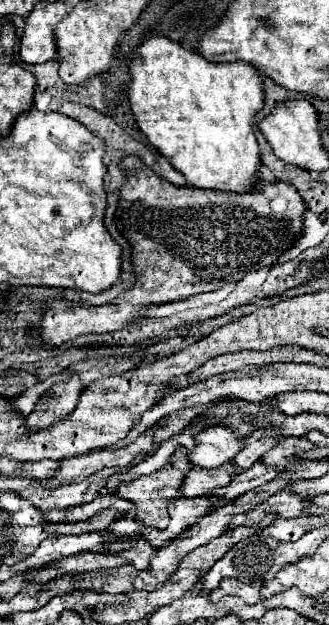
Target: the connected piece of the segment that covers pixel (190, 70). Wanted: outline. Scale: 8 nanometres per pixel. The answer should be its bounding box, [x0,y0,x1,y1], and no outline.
[128,36,264,193]

